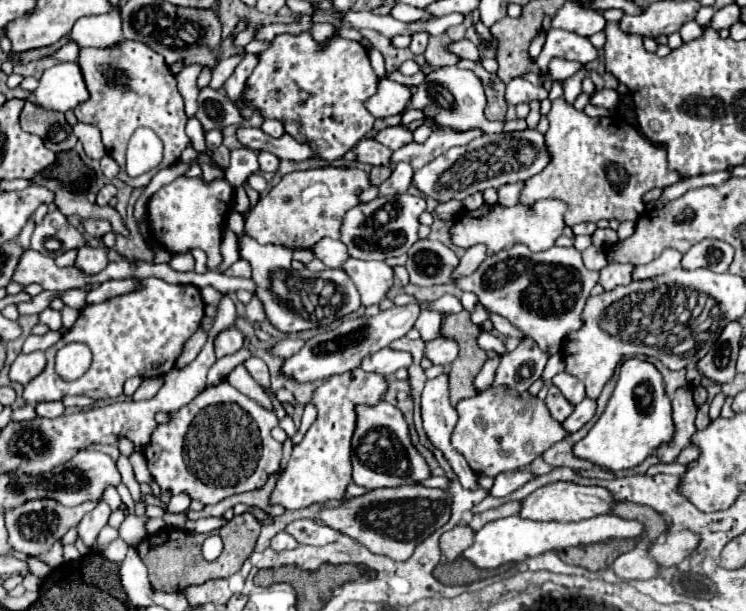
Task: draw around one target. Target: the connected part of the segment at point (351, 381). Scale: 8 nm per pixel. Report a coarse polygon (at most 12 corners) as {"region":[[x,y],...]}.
{"region":[[361,368],[313,392],[317,420],[293,448],[269,504],[345,500],[357,404],[387,378]]}

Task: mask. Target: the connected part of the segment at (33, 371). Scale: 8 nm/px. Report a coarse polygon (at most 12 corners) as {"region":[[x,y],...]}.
{"region":[[43,352],[19,354],[9,378],[27,384],[45,368]]}

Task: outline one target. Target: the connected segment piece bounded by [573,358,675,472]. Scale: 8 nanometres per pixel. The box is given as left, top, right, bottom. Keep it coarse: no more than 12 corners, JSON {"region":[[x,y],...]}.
{"region":[[629,358],[573,454],[617,472],[667,444],[661,372]]}

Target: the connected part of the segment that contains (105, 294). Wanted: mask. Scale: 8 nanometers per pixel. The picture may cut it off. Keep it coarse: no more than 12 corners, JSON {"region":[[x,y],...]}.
{"region":[[135,278],[109,280],[87,294],[87,304],[139,288]]}

